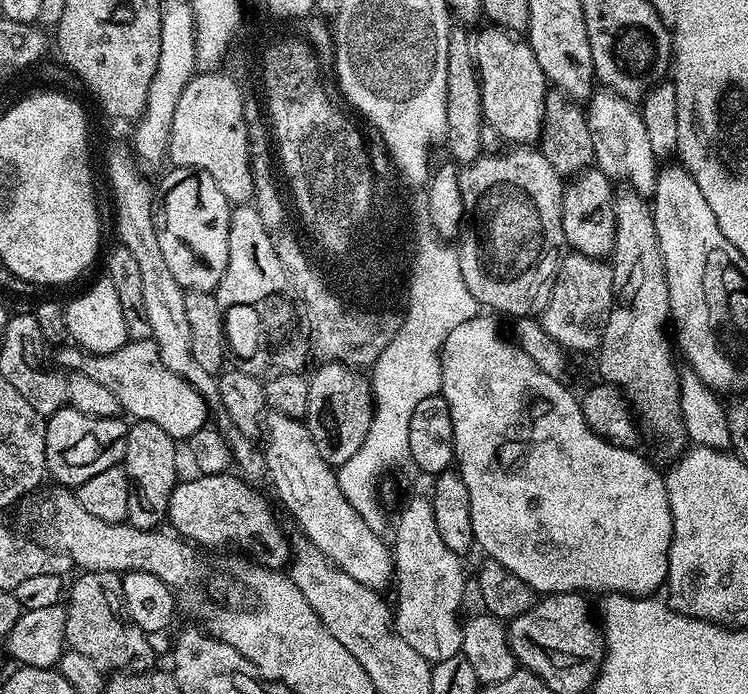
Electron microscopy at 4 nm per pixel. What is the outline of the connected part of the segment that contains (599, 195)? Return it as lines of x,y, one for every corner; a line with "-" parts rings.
589,166
571,177
562,198
562,230
565,245
584,256
608,258
612,255
616,219
614,218
613,181
601,168

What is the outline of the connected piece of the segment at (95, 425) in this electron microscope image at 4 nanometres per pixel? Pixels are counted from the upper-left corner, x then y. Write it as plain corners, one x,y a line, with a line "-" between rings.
67,406
60,408
44,425
46,434
46,472
57,480
60,486
75,486
94,478
102,470
121,463
126,454
126,438
130,427
127,419
120,416
110,418
90,418

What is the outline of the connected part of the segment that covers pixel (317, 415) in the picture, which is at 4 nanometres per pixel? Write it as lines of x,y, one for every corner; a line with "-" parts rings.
339,362
321,363
320,372
310,376
308,380
308,414
306,423
310,430
310,438
314,438
314,446
322,458
333,466
350,462
358,451
358,446
366,442
366,430
370,430
372,421
372,386
369,377
363,371
353,370
349,365

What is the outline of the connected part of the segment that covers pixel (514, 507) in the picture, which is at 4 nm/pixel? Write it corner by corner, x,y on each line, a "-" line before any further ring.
478,314
462,326
450,330
444,348
440,352
440,369
442,386
440,392
450,406
450,418
454,422
455,463
462,482
470,494
470,522
475,543
484,547
484,556
496,560
506,570
518,574
537,594
553,592
604,592
639,598
652,596
665,587
668,579
668,551
672,541
672,515
668,491
664,485
665,473
659,472
648,460
639,456
639,451
630,448
619,448
608,440
603,440
597,432
586,426
586,420
580,409
577,393
568,392
567,383
542,374
538,366
507,335
500,333
500,328
491,320
491,315

